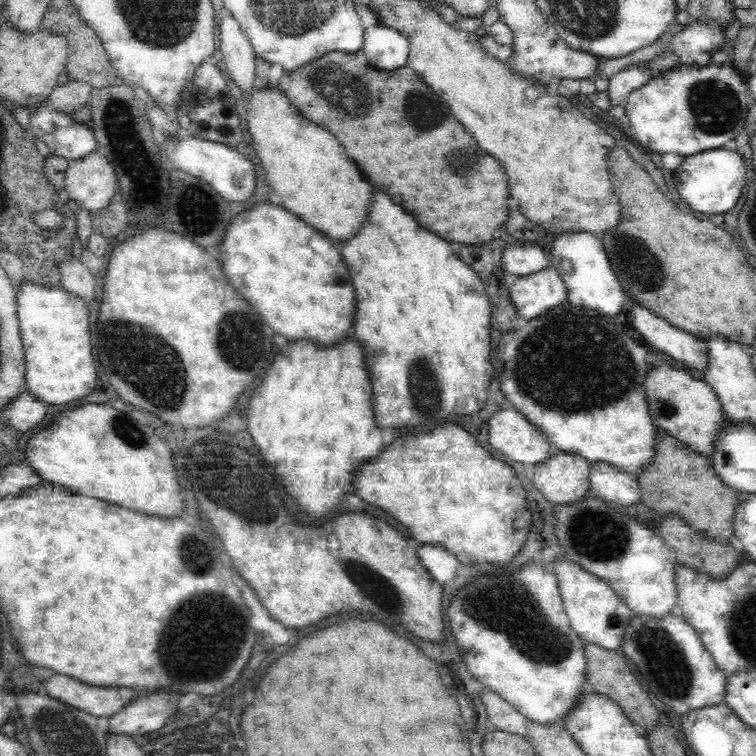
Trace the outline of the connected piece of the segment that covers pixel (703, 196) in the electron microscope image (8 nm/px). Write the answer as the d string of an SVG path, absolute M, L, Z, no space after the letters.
M706 150L702 154L686 158L686 162L674 170L676 188L679 194L697 213L724 214L732 210L737 202L744 197L746 182L746 168L744 160L734 150Z

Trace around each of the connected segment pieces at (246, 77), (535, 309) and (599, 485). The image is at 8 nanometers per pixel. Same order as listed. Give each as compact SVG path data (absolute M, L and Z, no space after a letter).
M223 6L218 13L218 40L222 53L220 58L226 63L233 88L248 92L257 80L254 47L226 7Z
M551 265L527 275L512 277L508 294L518 316L526 320L532 320L546 309L567 300L564 281Z
M606 462L589 463L588 494L616 504L640 500L640 485L633 475L623 473Z

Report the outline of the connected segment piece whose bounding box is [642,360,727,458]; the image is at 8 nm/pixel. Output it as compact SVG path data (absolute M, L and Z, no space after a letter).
M672 360L650 364L650 370L647 370L646 378L642 382L648 414L654 427L684 442L690 450L709 458L710 450L714 446L715 431L726 423L727 418L722 412L718 397L710 387L702 380L692 378L683 368L674 367Z

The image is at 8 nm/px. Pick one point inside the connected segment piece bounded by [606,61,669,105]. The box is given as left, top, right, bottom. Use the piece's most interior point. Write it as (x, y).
(633, 76)

